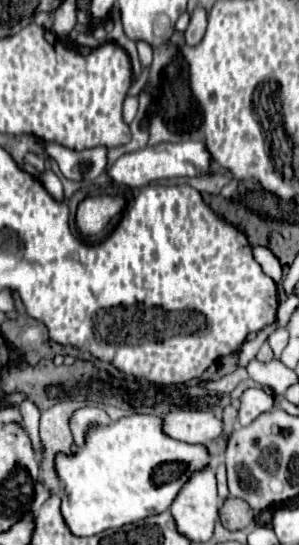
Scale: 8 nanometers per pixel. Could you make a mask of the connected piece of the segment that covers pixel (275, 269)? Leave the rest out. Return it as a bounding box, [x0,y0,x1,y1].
[252,246,282,283]

